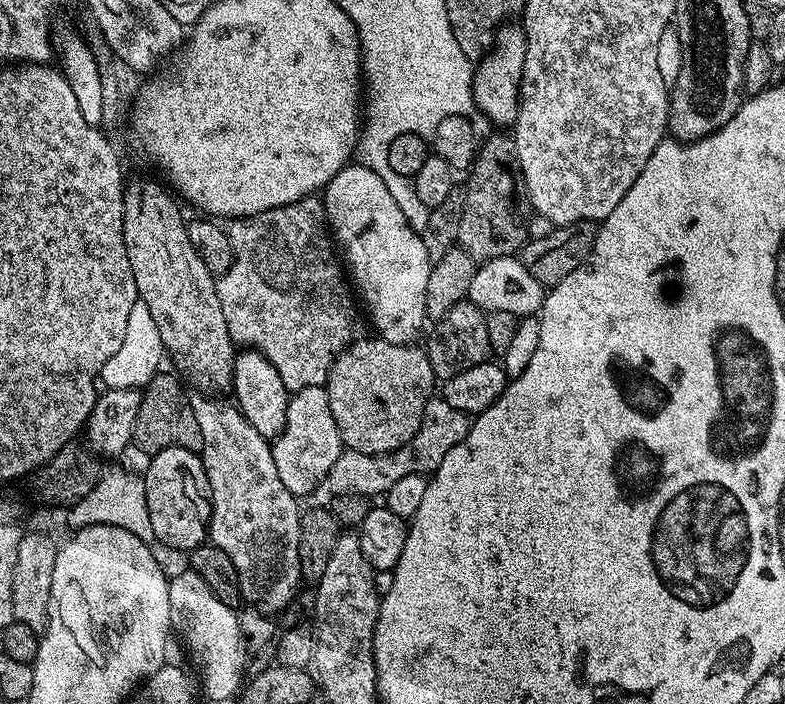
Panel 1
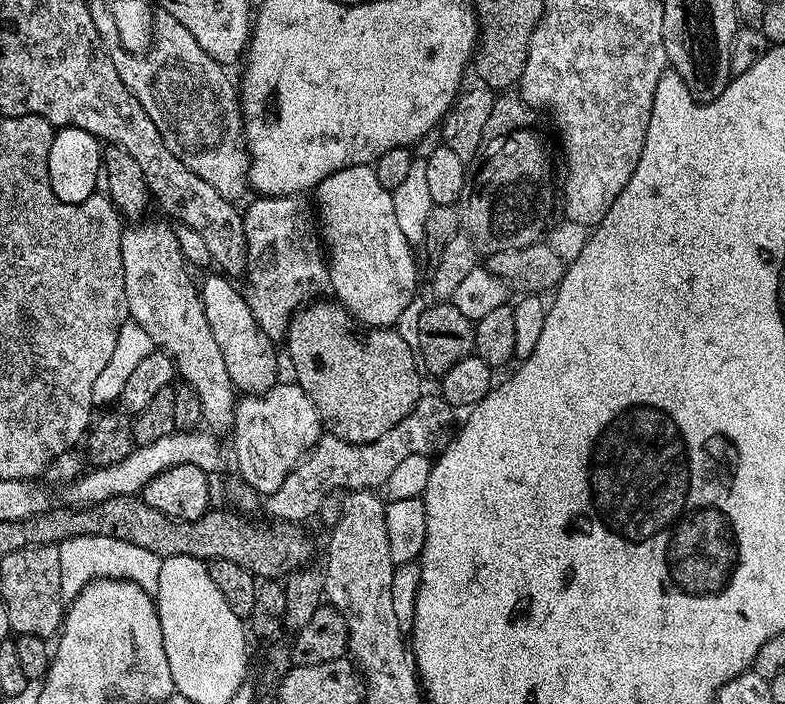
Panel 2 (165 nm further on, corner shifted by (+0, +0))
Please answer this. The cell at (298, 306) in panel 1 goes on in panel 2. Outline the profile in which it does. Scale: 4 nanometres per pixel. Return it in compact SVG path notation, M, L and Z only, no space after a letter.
M307 195L260 196L242 212L248 247L248 267L246 269L246 295L248 305L265 334L273 342L285 339L288 323L292 315L305 304L323 297L329 291L328 261L322 251L322 232L318 227L318 216L314 204Z

